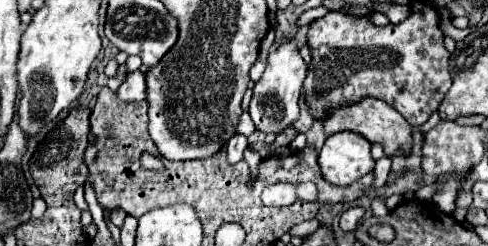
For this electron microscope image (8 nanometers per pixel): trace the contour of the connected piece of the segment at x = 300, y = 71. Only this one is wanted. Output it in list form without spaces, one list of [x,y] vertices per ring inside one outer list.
[[[287,41],[269,53],[265,73],[255,83],[253,99],[249,103],[249,115],[259,131],[279,133],[299,117],[299,97],[305,75],[307,75],[307,63],[299,55],[299,49],[293,41]]]

